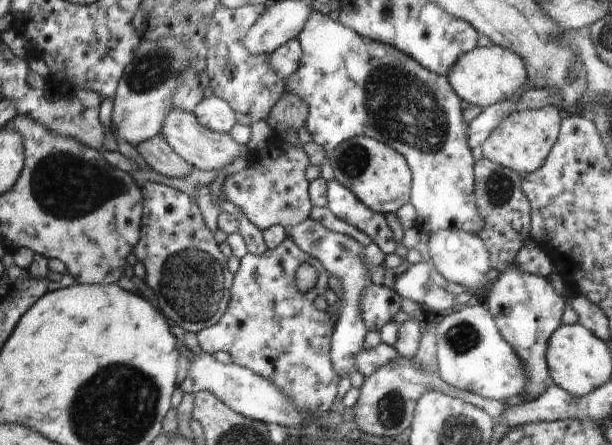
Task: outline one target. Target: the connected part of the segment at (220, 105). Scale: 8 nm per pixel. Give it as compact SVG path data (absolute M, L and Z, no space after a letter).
M217 96L201 100L192 114L199 120L199 124L217 133L231 133L237 120L231 106Z

